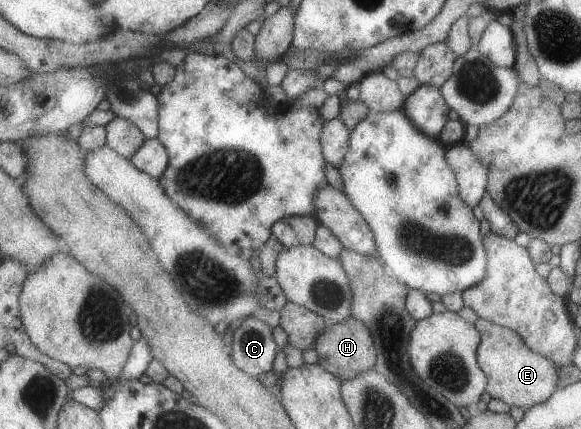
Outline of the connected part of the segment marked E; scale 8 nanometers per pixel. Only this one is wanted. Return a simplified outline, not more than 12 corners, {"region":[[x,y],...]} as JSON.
{"region":[[473,322],[485,392],[523,410],[557,387],[557,366],[509,328]]}

